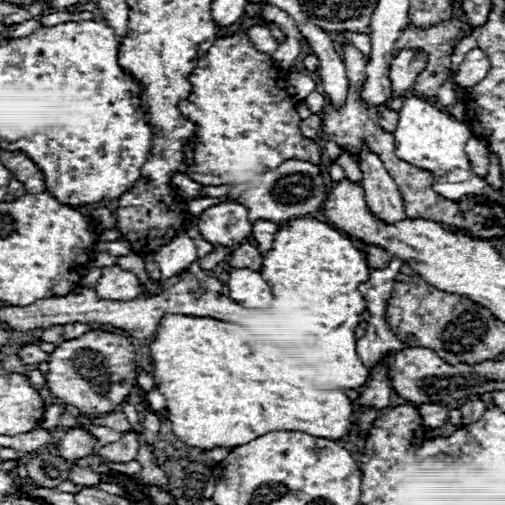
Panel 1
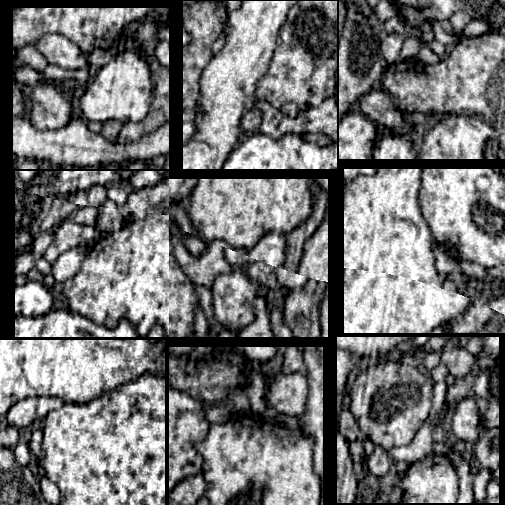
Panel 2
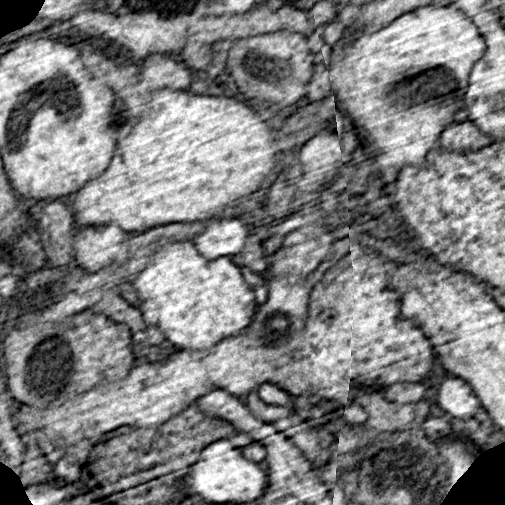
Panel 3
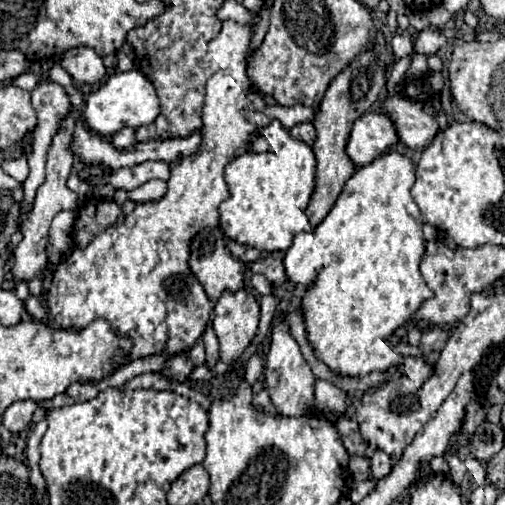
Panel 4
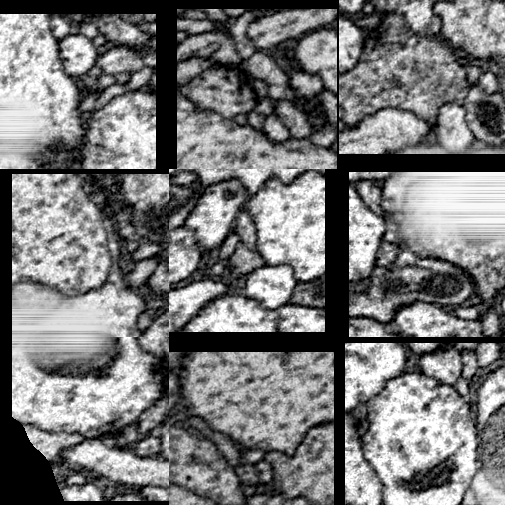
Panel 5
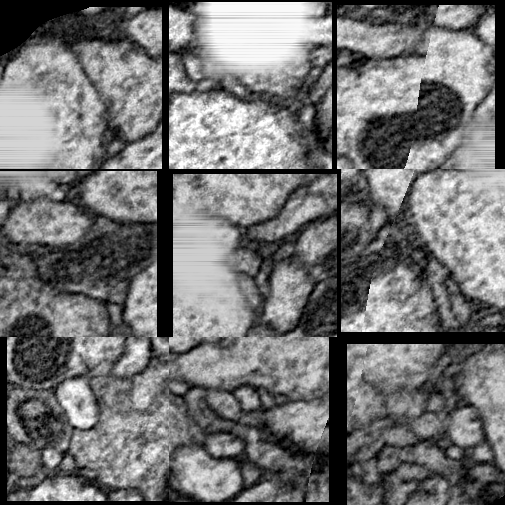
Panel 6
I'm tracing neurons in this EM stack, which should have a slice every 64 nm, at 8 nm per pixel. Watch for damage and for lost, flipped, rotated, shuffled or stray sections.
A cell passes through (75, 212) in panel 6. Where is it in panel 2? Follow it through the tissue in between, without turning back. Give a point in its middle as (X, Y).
(242, 193)

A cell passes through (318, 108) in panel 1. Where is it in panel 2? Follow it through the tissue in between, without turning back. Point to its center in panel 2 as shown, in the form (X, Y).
(98, 196)

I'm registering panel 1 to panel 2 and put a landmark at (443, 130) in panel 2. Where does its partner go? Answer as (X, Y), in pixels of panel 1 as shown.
(348, 463)

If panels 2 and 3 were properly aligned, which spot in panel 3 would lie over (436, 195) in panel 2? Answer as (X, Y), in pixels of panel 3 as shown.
(86, 159)

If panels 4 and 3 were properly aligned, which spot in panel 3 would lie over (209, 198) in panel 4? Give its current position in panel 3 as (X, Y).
(239, 348)

